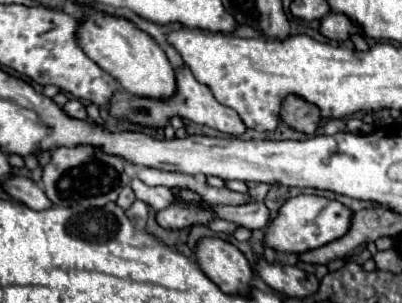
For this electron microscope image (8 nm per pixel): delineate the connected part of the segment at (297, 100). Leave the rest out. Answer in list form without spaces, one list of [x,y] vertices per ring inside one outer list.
[[[287,95],[281,103],[281,111],[279,111],[279,119],[305,135],[313,135],[319,127],[319,123],[323,121],[321,111],[317,105],[301,99],[299,95]]]

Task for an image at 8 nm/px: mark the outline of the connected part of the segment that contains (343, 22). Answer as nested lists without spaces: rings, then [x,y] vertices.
[[[329,13],[321,19],[321,25],[319,25],[319,33],[331,41],[345,41],[349,39],[351,33],[359,33],[363,35],[359,29],[353,27],[353,23],[341,15],[341,13]]]

